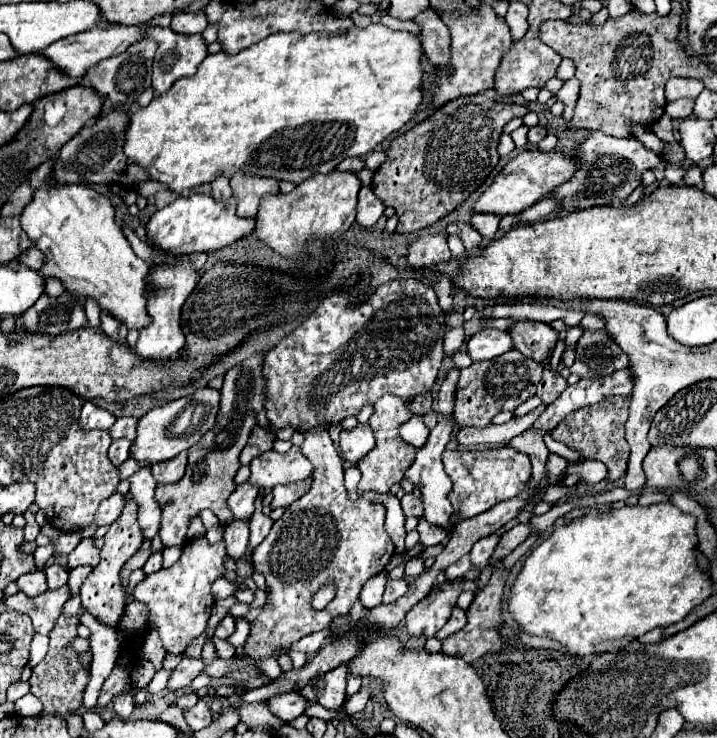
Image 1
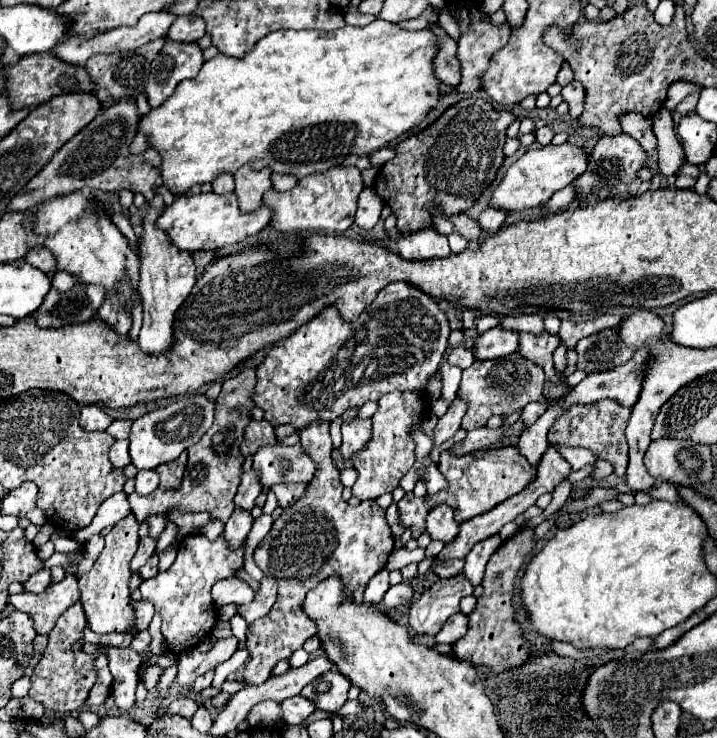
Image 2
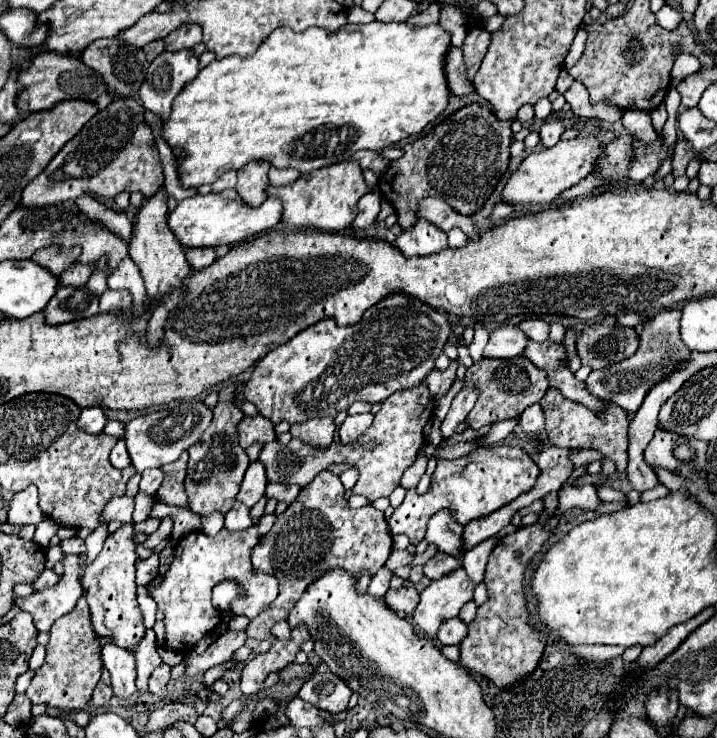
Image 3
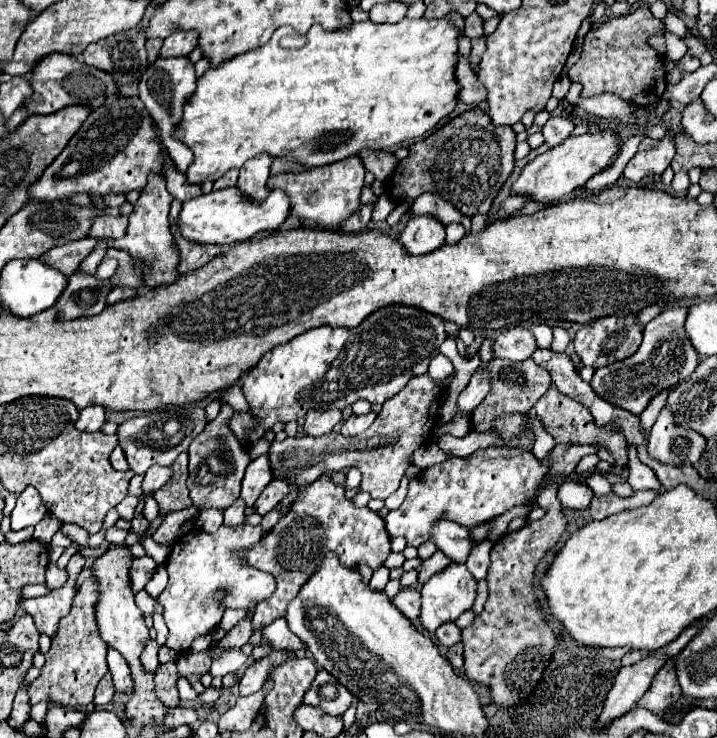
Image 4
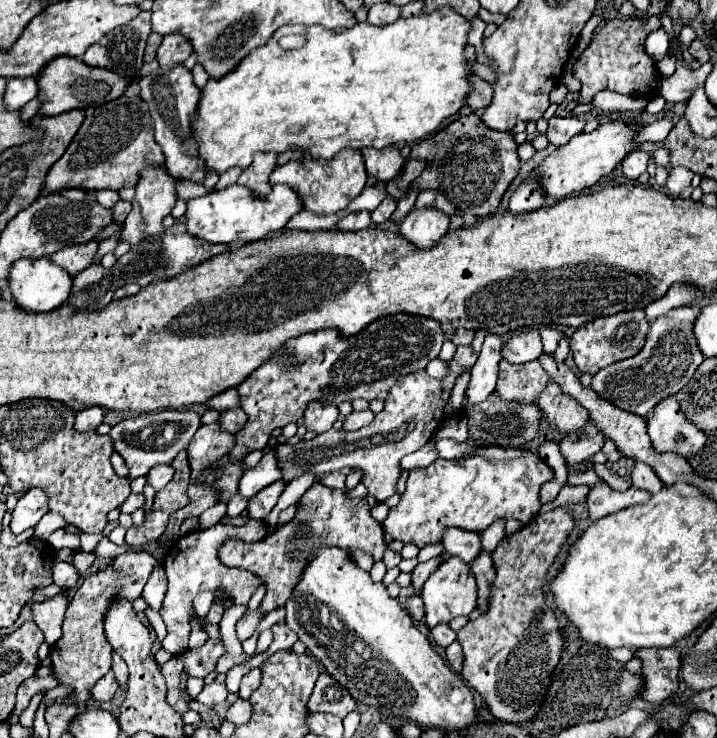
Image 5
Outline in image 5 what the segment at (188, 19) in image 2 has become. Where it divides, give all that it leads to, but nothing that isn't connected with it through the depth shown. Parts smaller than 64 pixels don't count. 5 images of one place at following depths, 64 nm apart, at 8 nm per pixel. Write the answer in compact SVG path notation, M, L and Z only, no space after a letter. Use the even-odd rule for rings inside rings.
M168 34L168 36L164 36L162 44L156 50L156 60L158 60L160 68L170 70L170 68L182 64L190 54L192 54L192 46L188 44L188 40L184 40L184 36Z

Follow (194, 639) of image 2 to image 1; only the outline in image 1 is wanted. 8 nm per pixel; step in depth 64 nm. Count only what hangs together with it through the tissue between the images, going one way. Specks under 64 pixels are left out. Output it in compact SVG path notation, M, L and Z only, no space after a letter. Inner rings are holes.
M204 536L194 538L182 546L182 556L172 568L146 576L134 588L132 592L134 600L140 600L150 608L148 622L156 622L162 644L168 654L182 654L186 646L206 630L206 624L214 606L210 586L216 578L226 574L226 568L224 568L226 558L228 554L224 548L224 540L210 544Z

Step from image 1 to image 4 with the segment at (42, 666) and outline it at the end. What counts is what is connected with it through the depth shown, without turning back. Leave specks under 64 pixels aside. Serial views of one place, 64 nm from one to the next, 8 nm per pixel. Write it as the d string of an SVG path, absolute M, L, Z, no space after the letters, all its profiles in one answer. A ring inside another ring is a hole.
M94 576L86 578L74 596L72 610L64 616L58 624L58 634L52 640L52 646L46 654L46 664L42 668L42 676L30 684L30 704L38 704L46 696L50 702L70 708L86 708L94 700L94 690L100 678L108 672L106 654L108 644L102 640L98 626L96 626L96 596L98 596L98 582Z

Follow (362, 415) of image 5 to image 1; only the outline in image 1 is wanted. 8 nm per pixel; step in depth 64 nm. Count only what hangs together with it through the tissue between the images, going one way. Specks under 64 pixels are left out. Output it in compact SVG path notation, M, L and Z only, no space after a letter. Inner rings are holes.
M356 424L352 430L340 432L340 452L344 460L352 464L360 460L360 456L366 456L372 446L374 446L374 434L370 424Z

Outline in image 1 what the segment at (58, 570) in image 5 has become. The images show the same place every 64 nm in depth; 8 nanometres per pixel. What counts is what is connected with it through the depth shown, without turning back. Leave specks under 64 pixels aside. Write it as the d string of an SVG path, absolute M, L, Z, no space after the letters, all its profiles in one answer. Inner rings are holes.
M36 570L36 572L28 574L28 576L20 576L20 580L16 584L20 586L20 590L26 596L38 596L38 594L48 590L48 586L46 586L46 572L44 570Z

